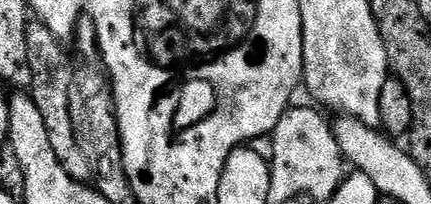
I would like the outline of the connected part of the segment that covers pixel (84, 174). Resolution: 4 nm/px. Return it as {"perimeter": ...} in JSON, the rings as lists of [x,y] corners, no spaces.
{"perimeter":[[[34,19],[26,26],[26,42],[28,43],[28,63],[32,63],[32,83],[28,93],[33,97],[40,115],[44,115],[44,127],[48,131],[48,143],[52,143],[52,151],[56,151],[56,159],[60,159],[60,167],[68,171],[72,179],[83,183],[89,182],[93,178],[94,172],[84,156],[84,151],[80,151],[80,143],[76,143],[76,131],[72,127],[72,107],[70,106],[70,94],[74,88],[76,73],[70,66],[70,57],[66,54],[65,44],[60,43],[59,37],[52,35],[44,22]]]}

